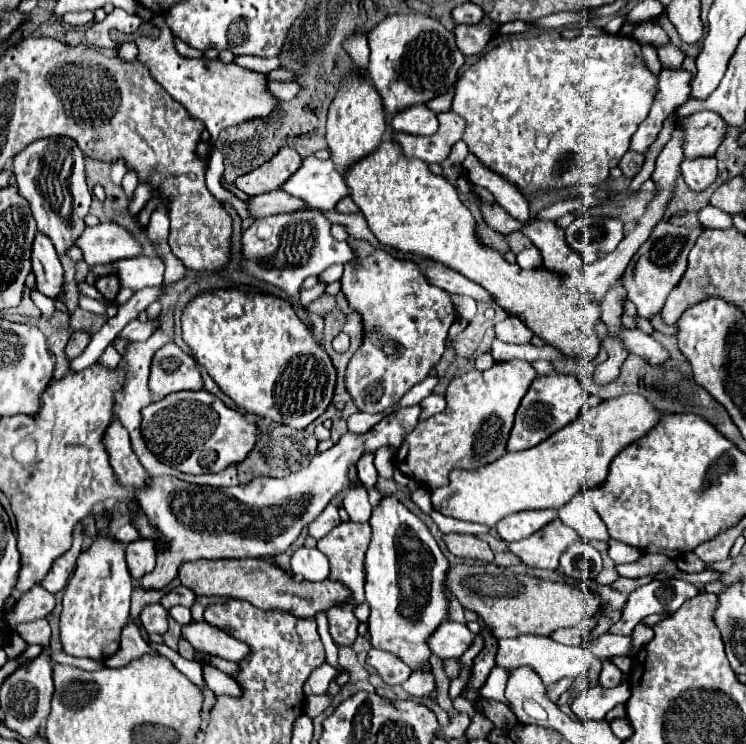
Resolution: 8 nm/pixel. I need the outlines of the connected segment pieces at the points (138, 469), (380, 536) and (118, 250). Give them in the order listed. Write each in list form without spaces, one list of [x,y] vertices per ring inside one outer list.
[[[112,419],[104,433],[104,447],[110,457],[110,465],[114,469],[114,475],[120,485],[132,487],[132,489],[144,489],[148,485],[150,475],[144,471],[136,455],[130,447],[130,437],[120,419]]]
[[[394,497],[382,499],[380,507],[372,511],[370,525],[372,541],[366,553],[366,601],[370,605],[370,643],[372,647],[388,651],[396,657],[428,657],[432,653],[428,649],[428,637],[434,633],[434,629],[438,629],[438,625],[450,619],[450,597],[444,589],[450,563],[440,551],[428,527]]]
[[[100,223],[96,227],[86,227],[82,237],[76,241],[76,247],[84,251],[84,261],[88,265],[86,282],[94,286],[95,276],[92,267],[106,265],[120,259],[132,259],[142,255],[142,243],[118,223]]]

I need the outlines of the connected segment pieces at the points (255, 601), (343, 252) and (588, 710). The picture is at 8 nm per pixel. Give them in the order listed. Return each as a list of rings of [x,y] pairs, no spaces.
[[[220,559],[220,561],[190,561],[180,567],[180,581],[184,587],[192,589],[196,595],[208,597],[232,597],[252,603],[258,609],[280,609],[290,611],[298,617],[314,617],[318,611],[326,611],[336,603],[344,603],[350,597],[350,591],[342,583],[330,579],[322,583],[296,581],[288,577],[270,561],[262,559]]]
[[[308,207],[300,209],[300,213],[280,213],[266,219],[256,219],[242,235],[242,251],[240,251],[240,269],[254,279],[270,283],[286,293],[296,315],[308,329],[312,329],[312,321],[306,315],[306,307],[300,303],[300,287],[306,277],[318,277],[324,269],[334,263],[348,263],[354,259],[348,243],[340,243],[330,233],[332,225],[324,221],[320,209]]]
[[[620,683],[616,687],[588,687],[584,689],[572,703],[572,709],[584,721],[600,721],[606,717],[610,709],[616,705],[624,705],[630,697],[628,683]]]

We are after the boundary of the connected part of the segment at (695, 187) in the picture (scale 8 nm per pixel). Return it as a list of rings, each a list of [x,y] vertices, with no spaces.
[[[702,157],[702,159],[694,159],[694,161],[684,159],[680,167],[682,167],[682,177],[684,177],[686,185],[696,193],[710,187],[718,177],[714,157]]]

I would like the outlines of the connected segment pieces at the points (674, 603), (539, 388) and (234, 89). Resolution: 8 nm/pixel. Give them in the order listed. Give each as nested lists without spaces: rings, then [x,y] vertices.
[[[652,579],[648,585],[632,591],[628,603],[622,611],[622,619],[612,625],[610,633],[630,637],[634,627],[648,615],[654,613],[674,613],[682,607],[684,601],[698,595],[698,589],[692,583],[680,579]]]
[[[564,373],[538,375],[536,381],[532,381],[528,393],[524,395],[524,399],[516,411],[516,421],[510,431],[508,451],[530,449],[530,447],[542,443],[544,439],[548,439],[558,429],[572,423],[580,415],[580,411],[586,407],[586,399],[588,399],[588,395],[574,375],[564,375]]]
[[[162,17],[152,19],[160,29],[160,37],[136,37],[134,43],[138,47],[138,61],[146,65],[152,73],[152,77],[176,99],[180,101],[186,111],[200,119],[206,129],[210,131],[212,139],[218,137],[218,133],[224,127],[240,125],[254,117],[266,117],[272,107],[276,105],[276,97],[272,97],[266,89],[266,77],[262,73],[254,73],[250,69],[238,67],[236,63],[224,63],[220,59],[188,59],[182,57],[174,47],[174,35],[166,27]]]

